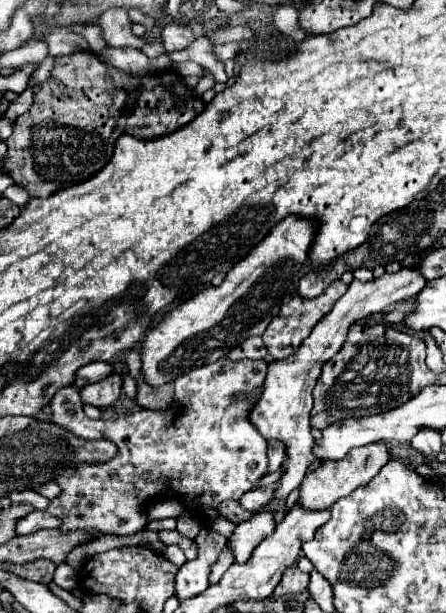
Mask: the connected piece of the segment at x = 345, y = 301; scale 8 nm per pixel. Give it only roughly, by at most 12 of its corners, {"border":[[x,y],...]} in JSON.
{"border":[[402,268],[348,292],[296,354],[268,364],[248,420],[284,442],[274,498],[318,462],[312,390],[348,330],[416,296],[426,280]]}

